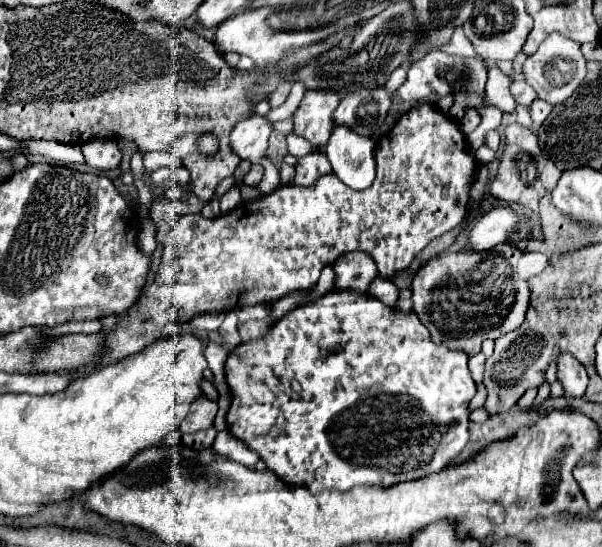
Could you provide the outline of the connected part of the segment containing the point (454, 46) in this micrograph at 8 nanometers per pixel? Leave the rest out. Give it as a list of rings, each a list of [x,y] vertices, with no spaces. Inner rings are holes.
[[[457,28],[455,34],[451,36],[451,40],[449,40],[445,46],[441,46],[441,50],[443,50],[445,54],[457,54],[457,56],[463,56],[463,58],[477,58],[475,48],[471,46],[471,42],[467,42],[463,30],[459,30],[459,28]]]

